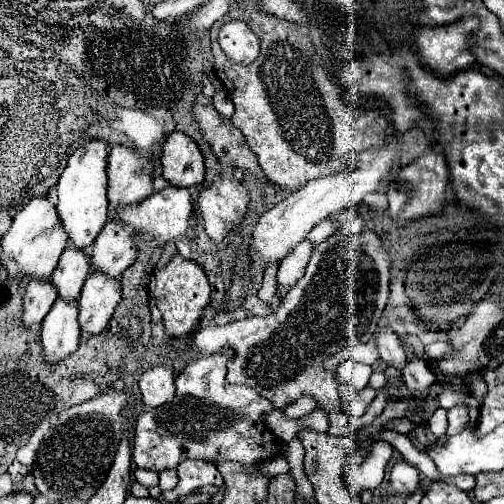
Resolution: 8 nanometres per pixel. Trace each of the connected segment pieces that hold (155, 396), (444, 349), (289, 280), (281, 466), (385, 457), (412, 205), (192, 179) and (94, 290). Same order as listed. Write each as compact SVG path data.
M159 363L153 365L149 371L145 371L139 379L139 391L141 401L145 407L159 407L163 403L169 403L175 395L175 373L169 365Z
M436 332L425 334L420 338L425 351L427 351L427 355L431 359L445 359L445 357L451 357L453 355L453 351L455 351L453 345L449 345L444 338L436 338Z
M305 239L301 241L295 249L289 251L289 255L279 263L279 273L277 273L277 281L283 285L283 293L281 297L287 293L287 289L291 285L295 285L295 281L303 275L303 267L307 265L307 257L311 255L311 241Z
M278 456L265 462L265 467L263 467L261 474L269 475L269 477L275 477L288 472L289 465L287 460L284 457Z
M385 441L371 443L365 455L365 461L353 471L349 471L345 477L345 485L351 491L351 495L359 497L363 489L375 489L383 481L385 467L391 455L393 455L393 447L389 443Z
M435 151L423 153L423 157L419 157L419 161L415 161L415 165L407 165L407 169L401 169L399 173L393 175L389 189L387 189L391 217L409 221L409 219L425 217L427 213L431 215L431 213L439 211L445 201L447 185L449 185L449 167L447 167L443 153L435 153Z
M171 133L161 147L163 179L175 187L193 187L203 181L203 155L195 141L183 133Z
M97 271L85 279L85 285L77 299L77 321L83 339L93 337L105 329L119 299L121 289L117 279L103 277L103 273Z

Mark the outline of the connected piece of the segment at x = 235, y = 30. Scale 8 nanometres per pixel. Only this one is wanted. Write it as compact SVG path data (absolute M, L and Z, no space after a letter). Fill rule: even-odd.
M229 21L219 31L219 45L223 53L243 65L251 65L259 57L259 37L245 21Z

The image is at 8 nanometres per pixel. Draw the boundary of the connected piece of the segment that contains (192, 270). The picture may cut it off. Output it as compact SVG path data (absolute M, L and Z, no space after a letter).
M175 255L163 269L155 273L155 281L157 281L155 299L163 315L163 325L167 335L171 339L181 339L195 333L199 327L199 319L203 315L203 309L207 309L211 303L211 287L203 269L197 263L187 261L181 255Z

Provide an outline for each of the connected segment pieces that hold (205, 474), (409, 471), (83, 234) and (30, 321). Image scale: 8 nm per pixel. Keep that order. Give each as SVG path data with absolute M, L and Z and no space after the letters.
M197 459L183 461L177 465L177 473L179 473L179 483L171 491L163 491L161 495L163 501L175 501L183 495L189 495L197 487L205 487L205 485L219 487L223 483L223 477L217 471L217 467L207 461L197 461Z
M397 461L389 473L389 487L401 495L411 495L419 485L419 471L407 461Z
M91 141L79 147L67 161L65 171L57 183L57 217L69 237L69 245L85 251L107 221L107 175L105 175L105 157L107 157L105 141Z
M31 279L25 297L23 297L23 311L21 311L21 325L25 329L33 329L43 321L43 317L49 313L51 305L55 303L57 293L51 289L49 281L35 281Z

